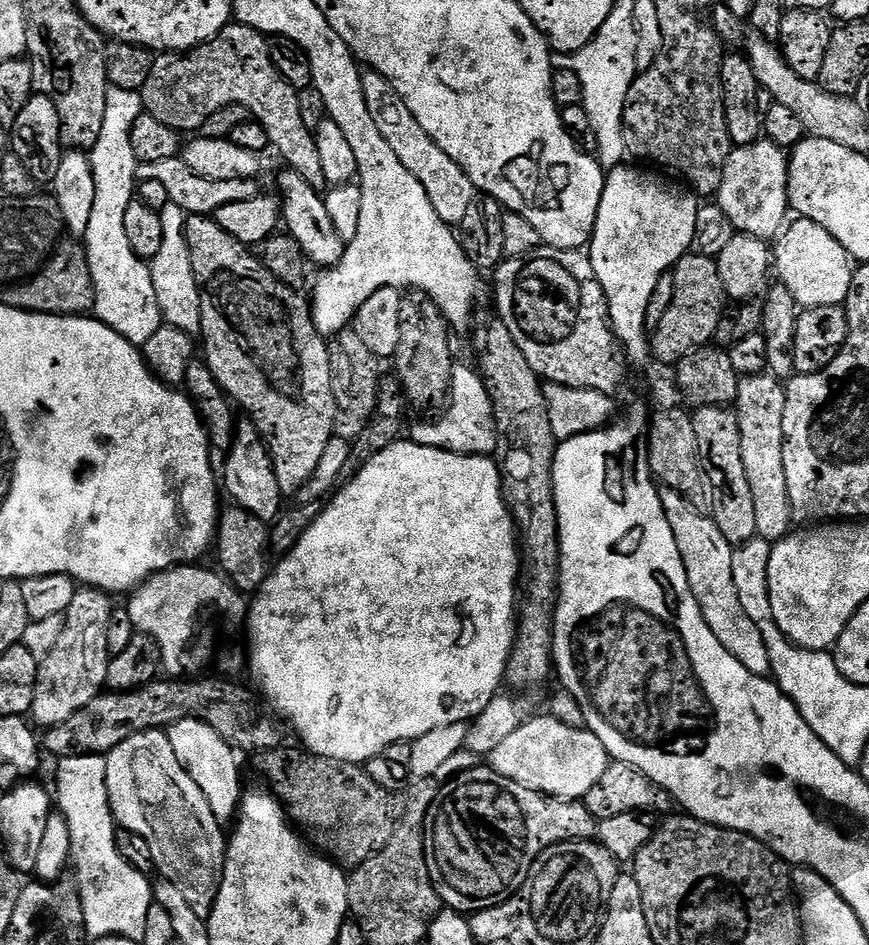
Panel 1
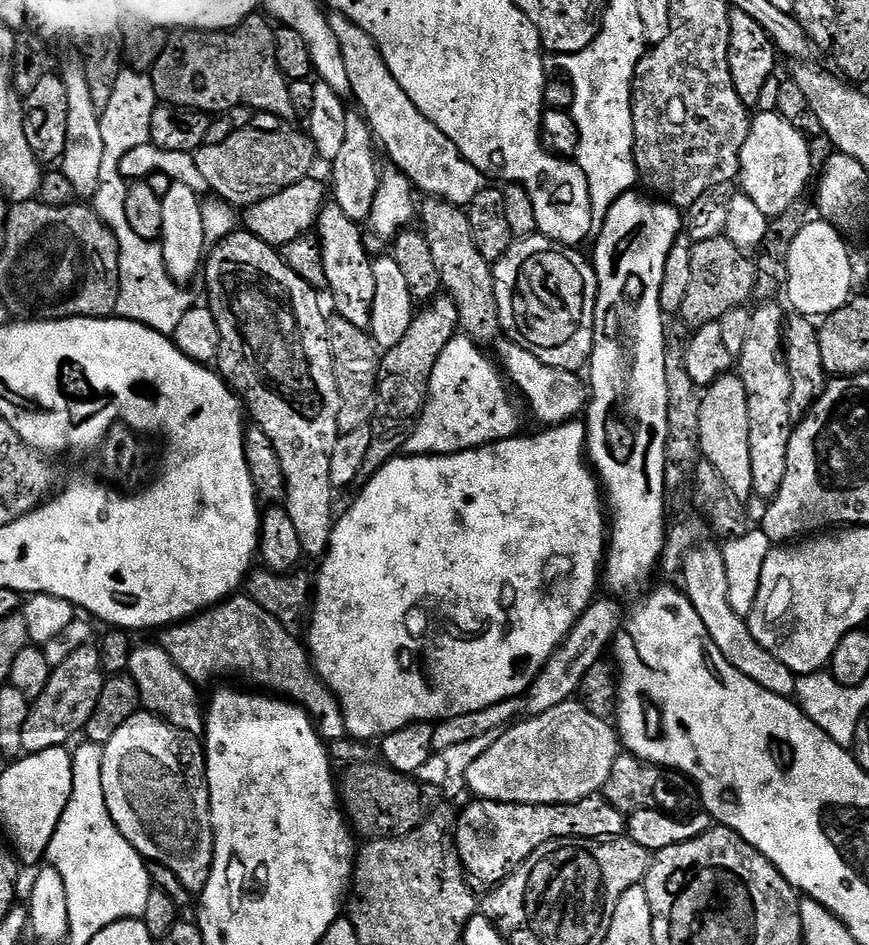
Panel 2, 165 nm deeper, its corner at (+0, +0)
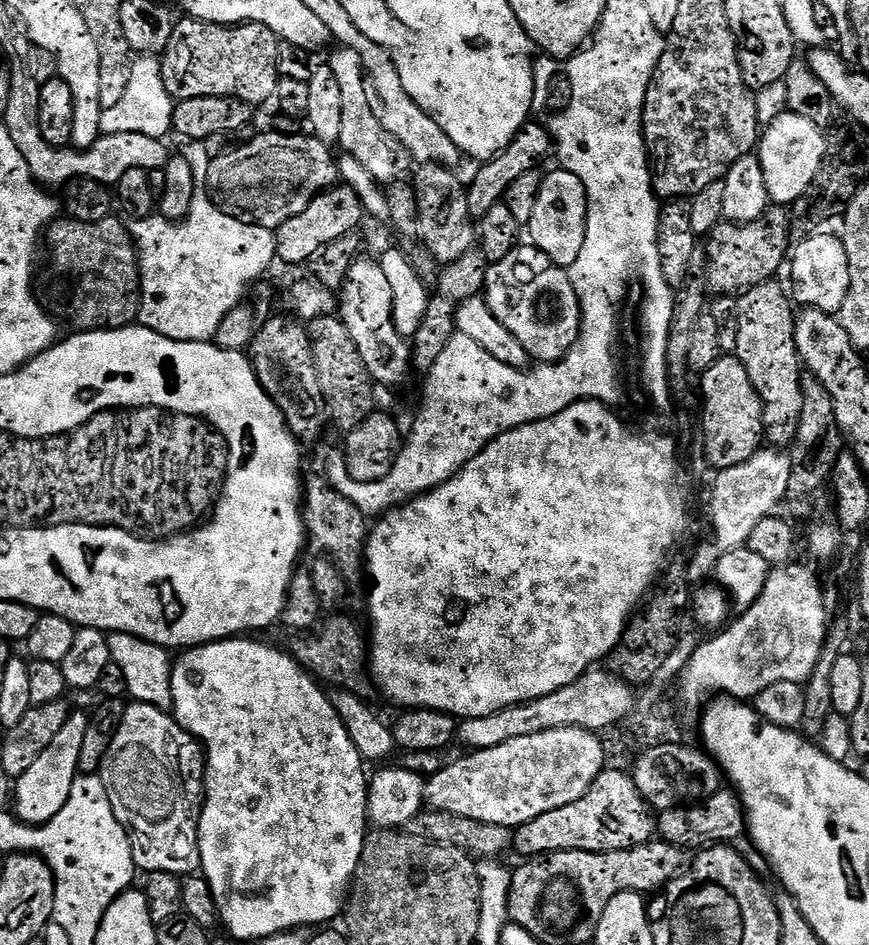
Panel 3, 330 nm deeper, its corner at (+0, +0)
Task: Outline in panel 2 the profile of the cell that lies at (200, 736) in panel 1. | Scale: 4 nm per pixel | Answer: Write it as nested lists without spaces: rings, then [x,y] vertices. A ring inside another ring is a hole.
[[[155,643],[152,644],[146,645],[145,648],[133,647],[132,657],[128,663],[128,672],[134,678],[134,682],[140,691],[141,705],[152,715],[159,716],[165,724],[172,724],[175,728],[181,728],[183,732],[203,733],[206,712],[202,707],[202,700],[200,704],[199,694],[196,693],[199,692],[197,685],[193,684],[190,678],[186,678],[186,674],[182,674],[182,670],[178,670],[178,666],[174,666],[170,654],[166,654],[164,648],[157,646]]]

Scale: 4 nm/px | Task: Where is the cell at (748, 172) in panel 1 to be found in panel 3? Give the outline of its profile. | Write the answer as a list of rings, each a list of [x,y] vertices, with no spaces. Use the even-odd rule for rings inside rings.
[[[785,110],[773,124],[767,125],[758,141],[758,155],[769,201],[776,206],[795,204],[820,173],[827,149],[825,129],[814,126],[807,118],[798,118],[798,114]]]

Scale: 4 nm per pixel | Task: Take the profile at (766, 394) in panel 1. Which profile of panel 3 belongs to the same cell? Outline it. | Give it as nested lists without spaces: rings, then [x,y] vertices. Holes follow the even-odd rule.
[[[773,278],[754,286],[739,297],[740,317],[738,318],[738,346],[735,356],[746,366],[746,374],[750,374],[750,382],[754,382],[754,390],[762,402],[764,415],[764,435],[772,446],[788,446],[798,434],[798,422],[802,418],[802,365],[796,349],[796,318],[793,301],[789,293]]]

